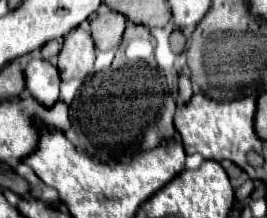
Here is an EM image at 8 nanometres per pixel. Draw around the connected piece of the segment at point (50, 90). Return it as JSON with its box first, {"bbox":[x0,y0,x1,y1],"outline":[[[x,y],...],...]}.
{"bbox":[24,58,60,106],"outline":[[[32,58],[24,70],[24,76],[30,94],[44,106],[54,106],[60,94],[58,70],[42,58]]]}

